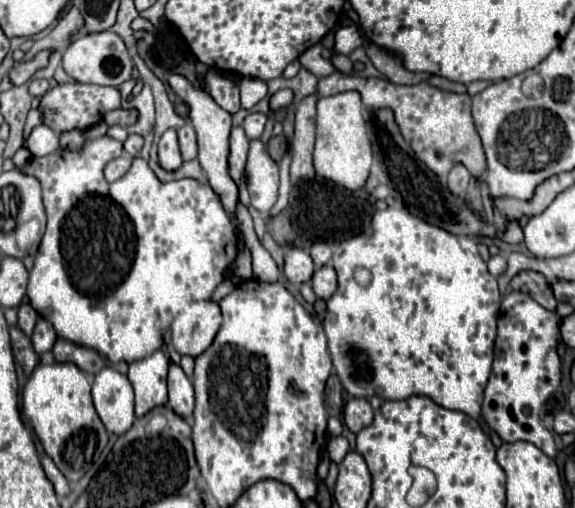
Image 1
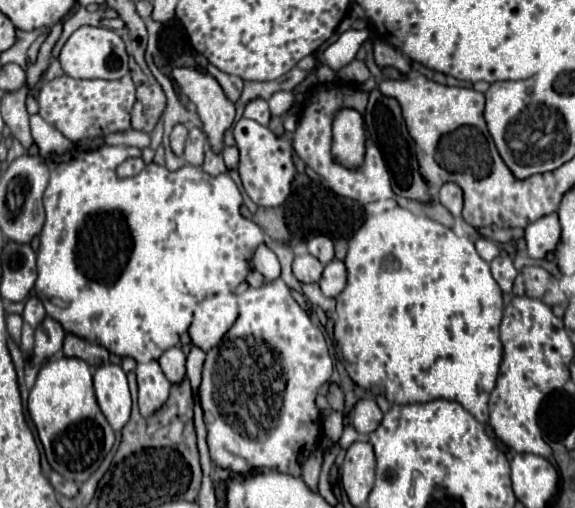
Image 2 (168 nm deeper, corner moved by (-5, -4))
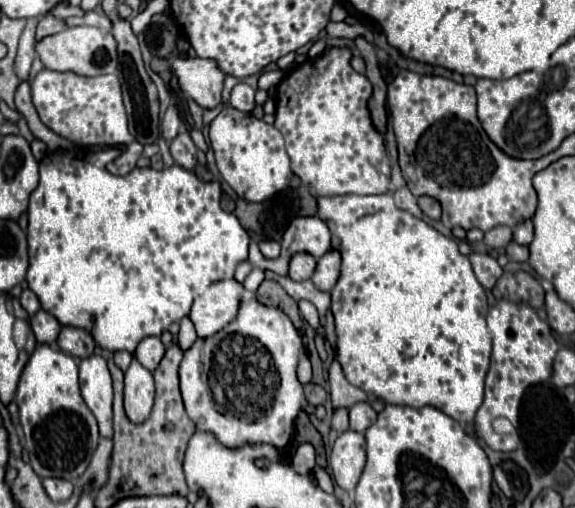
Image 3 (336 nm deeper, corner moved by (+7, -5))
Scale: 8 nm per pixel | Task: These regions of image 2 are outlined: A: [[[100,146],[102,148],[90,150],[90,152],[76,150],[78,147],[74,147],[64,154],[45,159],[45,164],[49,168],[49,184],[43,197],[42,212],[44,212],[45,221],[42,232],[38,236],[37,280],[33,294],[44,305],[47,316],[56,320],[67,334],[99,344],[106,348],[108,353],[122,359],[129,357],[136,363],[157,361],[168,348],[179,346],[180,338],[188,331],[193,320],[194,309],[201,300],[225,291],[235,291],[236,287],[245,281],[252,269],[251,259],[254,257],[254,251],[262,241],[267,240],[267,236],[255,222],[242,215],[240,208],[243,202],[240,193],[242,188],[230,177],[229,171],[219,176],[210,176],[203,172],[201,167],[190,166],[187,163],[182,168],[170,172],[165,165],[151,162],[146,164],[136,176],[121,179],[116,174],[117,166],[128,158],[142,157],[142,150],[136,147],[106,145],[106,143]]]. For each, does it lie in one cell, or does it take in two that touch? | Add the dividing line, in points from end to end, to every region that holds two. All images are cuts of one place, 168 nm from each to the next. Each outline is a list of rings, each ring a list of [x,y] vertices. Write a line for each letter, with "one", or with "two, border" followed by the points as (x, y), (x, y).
A: one

